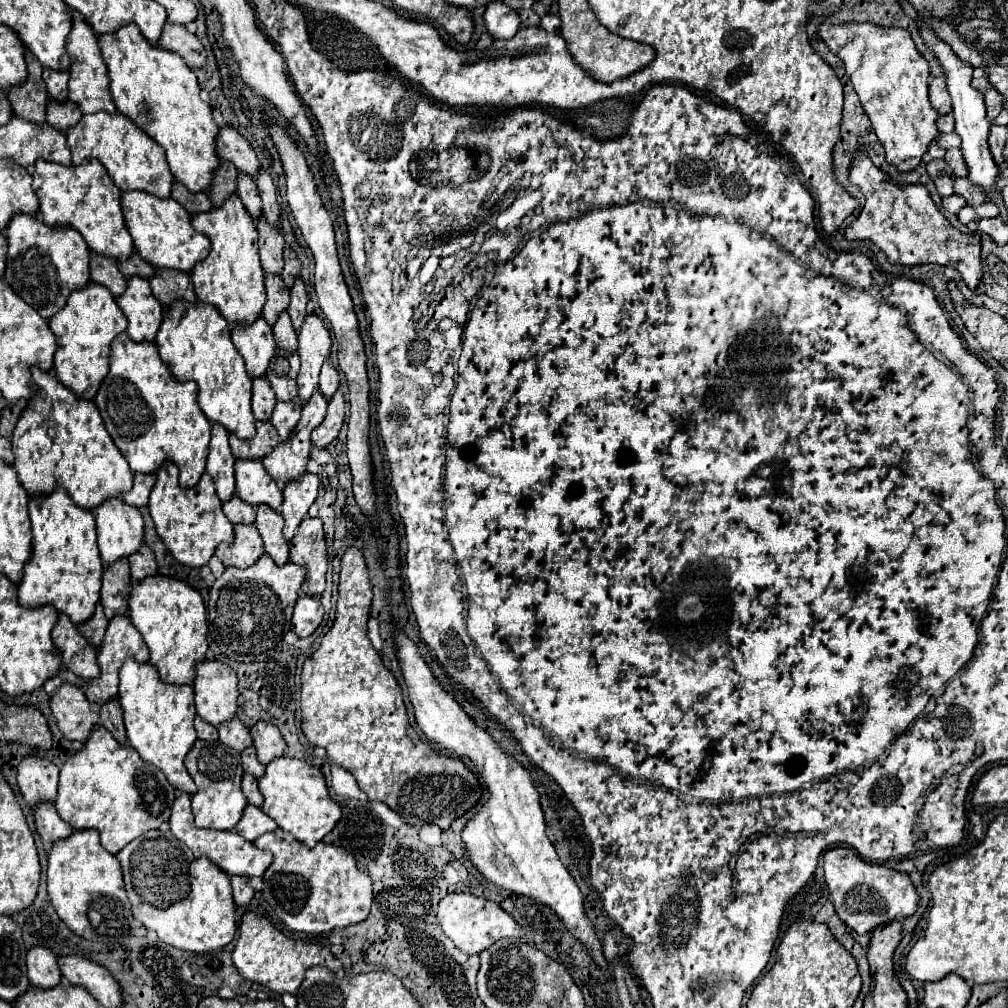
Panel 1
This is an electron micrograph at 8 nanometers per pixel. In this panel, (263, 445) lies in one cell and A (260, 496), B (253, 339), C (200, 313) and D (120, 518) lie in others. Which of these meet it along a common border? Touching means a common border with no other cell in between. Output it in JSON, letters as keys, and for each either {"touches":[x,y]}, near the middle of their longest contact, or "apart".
{"A":{"touches":[249,458]},"B":"apart","C":{"touches":[248,437]},"D":"apart"}

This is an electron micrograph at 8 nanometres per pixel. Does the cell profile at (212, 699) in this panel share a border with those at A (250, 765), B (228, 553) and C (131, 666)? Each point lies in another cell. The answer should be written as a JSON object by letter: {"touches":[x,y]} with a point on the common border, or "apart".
{"A":"apart","B":"apart","C":{"touches":[193,699]}}

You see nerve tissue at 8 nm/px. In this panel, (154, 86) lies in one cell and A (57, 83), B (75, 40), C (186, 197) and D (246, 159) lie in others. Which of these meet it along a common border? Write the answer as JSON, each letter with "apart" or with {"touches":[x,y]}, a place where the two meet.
{"A":"apart","B":{"touches":[107,74]},"C":{"touches":[188,188]},"D":{"touches":[215,143]}}

